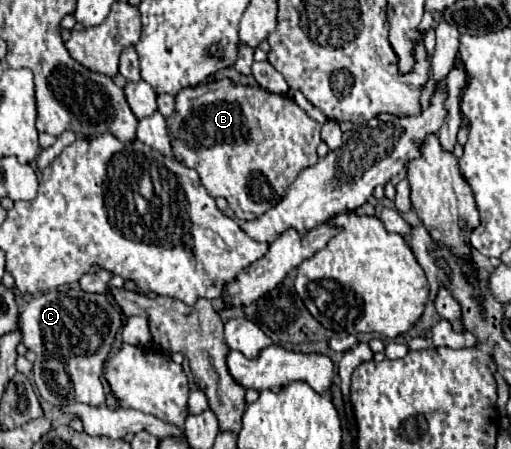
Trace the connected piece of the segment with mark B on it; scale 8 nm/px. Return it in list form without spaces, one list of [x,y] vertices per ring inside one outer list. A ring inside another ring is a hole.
[[[230,78],[210,82],[210,88],[208,84],[202,88],[206,88],[206,92],[180,92],[176,96],[174,114],[166,118],[174,158],[200,174],[200,182],[210,196],[226,198],[238,220],[256,220],[284,198],[290,184],[304,168],[318,162],[316,146],[322,142],[322,124],[312,120],[292,98],[268,92],[264,88],[236,84]]]

